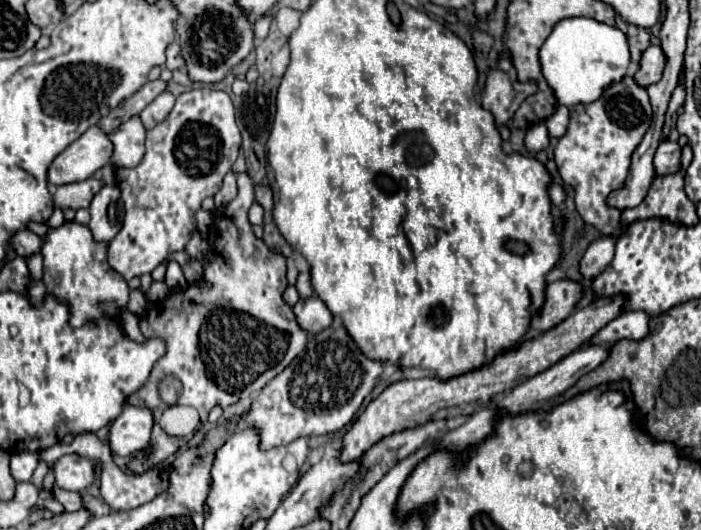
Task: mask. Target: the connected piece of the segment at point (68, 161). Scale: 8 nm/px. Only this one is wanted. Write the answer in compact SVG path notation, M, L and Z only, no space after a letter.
M90 126L76 142L72 142L64 152L60 152L50 170L50 184L68 184L90 178L96 170L110 164L112 142L102 132L100 126Z

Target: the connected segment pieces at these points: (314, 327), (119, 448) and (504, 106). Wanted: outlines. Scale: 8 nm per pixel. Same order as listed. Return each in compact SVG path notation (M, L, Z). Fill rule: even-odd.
M318 296L300 298L294 306L294 314L300 322L300 326L308 332L320 332L332 324L332 312L326 308L326 304Z
M124 406L122 414L110 428L110 450L120 456L134 456L136 452L148 448L152 426L154 418L148 408Z
M502 56L498 66L488 74L482 94L482 108L492 112L496 126L508 126L516 108L524 102L524 98L530 96L526 92L530 92L530 88L518 82L510 58Z

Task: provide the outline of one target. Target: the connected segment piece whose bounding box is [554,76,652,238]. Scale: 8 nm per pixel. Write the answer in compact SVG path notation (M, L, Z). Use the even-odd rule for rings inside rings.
M632 76L608 86L602 96L592 104L578 104L570 108L570 126L566 136L560 138L554 158L558 172L566 186L574 190L574 200L580 216L598 228L602 234L620 236L620 210L608 206L608 194L622 188L630 170L630 156L650 128L652 108L648 92L636 84ZM586 116L586 122L582 122Z

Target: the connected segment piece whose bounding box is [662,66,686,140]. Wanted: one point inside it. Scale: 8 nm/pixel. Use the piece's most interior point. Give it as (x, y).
(677, 100)

